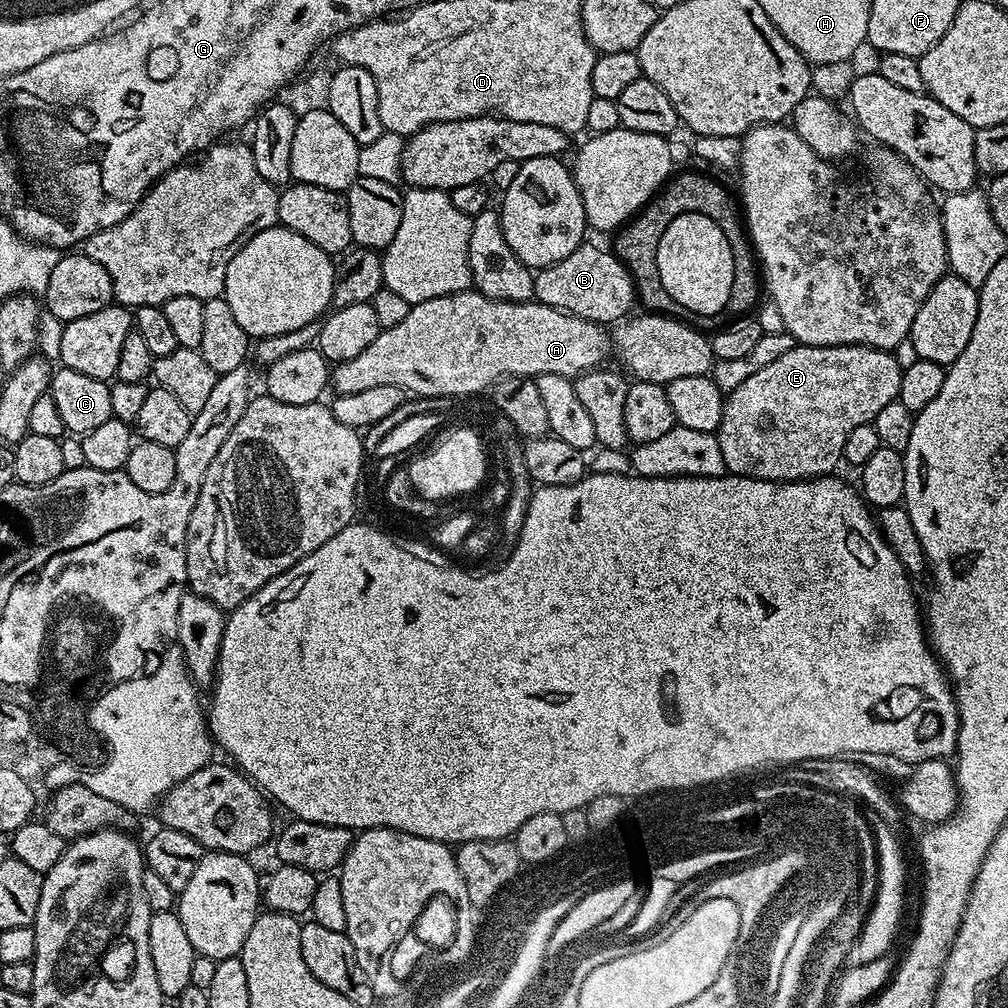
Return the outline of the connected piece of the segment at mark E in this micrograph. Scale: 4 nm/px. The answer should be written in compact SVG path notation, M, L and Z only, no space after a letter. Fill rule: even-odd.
M797 344L782 358L777 358L775 362L770 362L770 366L762 366L758 374L750 374L738 390L727 393L724 409L722 410L722 422L716 429L718 446L722 446L722 458L725 469L734 476L749 476L755 480L778 480L787 482L789 480L812 480L815 476L831 476L837 471L836 467L841 467L844 459L844 447L846 438L850 438L850 433L857 426L872 423L872 419L878 414L878 410L883 410L890 406L892 400L900 395L900 383L902 382L902 364L896 361L891 351L883 348L867 348L861 344L843 344L842 346L810 346L809 344Z

